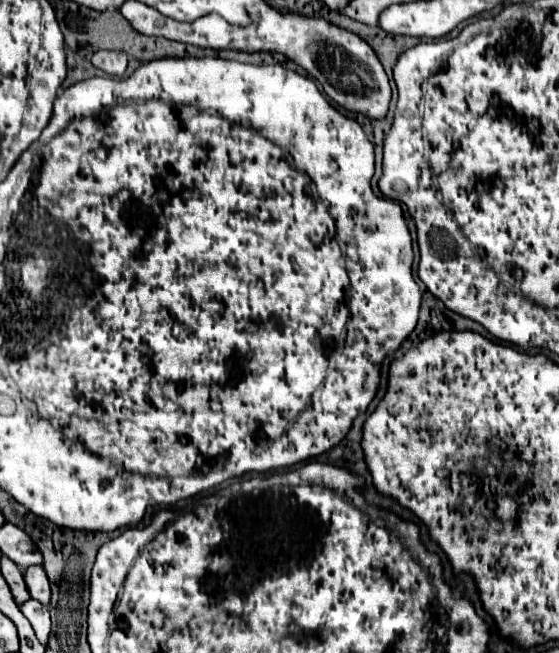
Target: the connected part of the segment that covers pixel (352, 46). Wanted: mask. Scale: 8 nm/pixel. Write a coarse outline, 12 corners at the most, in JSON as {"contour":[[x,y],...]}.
{"contour":[[126,1],[142,35],[246,53],[274,51],[348,111],[384,119],[390,83],[356,33],[250,7],[250,25],[192,23]]}

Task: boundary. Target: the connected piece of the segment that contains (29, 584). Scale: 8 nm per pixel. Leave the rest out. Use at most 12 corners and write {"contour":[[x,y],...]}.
{"contour":[[38,565],[24,571],[32,599],[48,605],[50,583]]}

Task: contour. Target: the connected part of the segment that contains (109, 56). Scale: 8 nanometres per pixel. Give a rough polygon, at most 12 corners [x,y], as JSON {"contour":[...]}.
{"contour":[[96,51],[92,65],[108,75],[124,75],[122,51]]}

